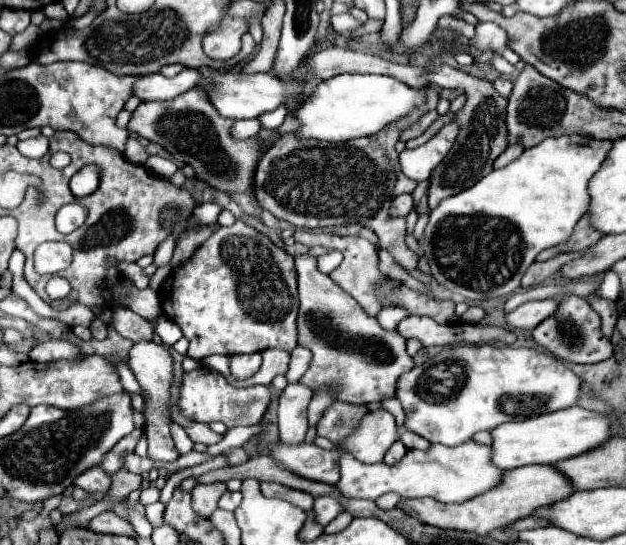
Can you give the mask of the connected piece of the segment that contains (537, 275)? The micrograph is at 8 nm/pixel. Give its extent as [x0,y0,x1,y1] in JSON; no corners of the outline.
[522,253,580,289]

